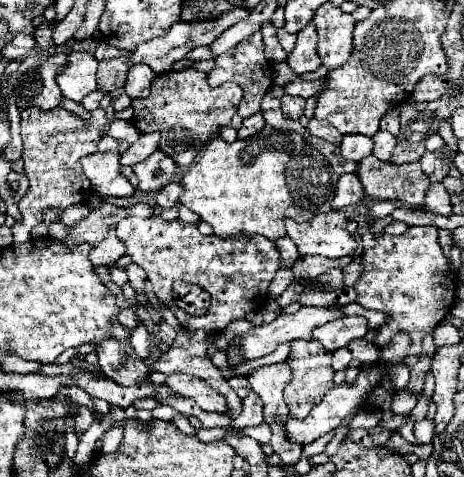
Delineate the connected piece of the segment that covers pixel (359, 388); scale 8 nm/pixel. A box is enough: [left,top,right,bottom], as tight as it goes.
[283,333,411,447]

